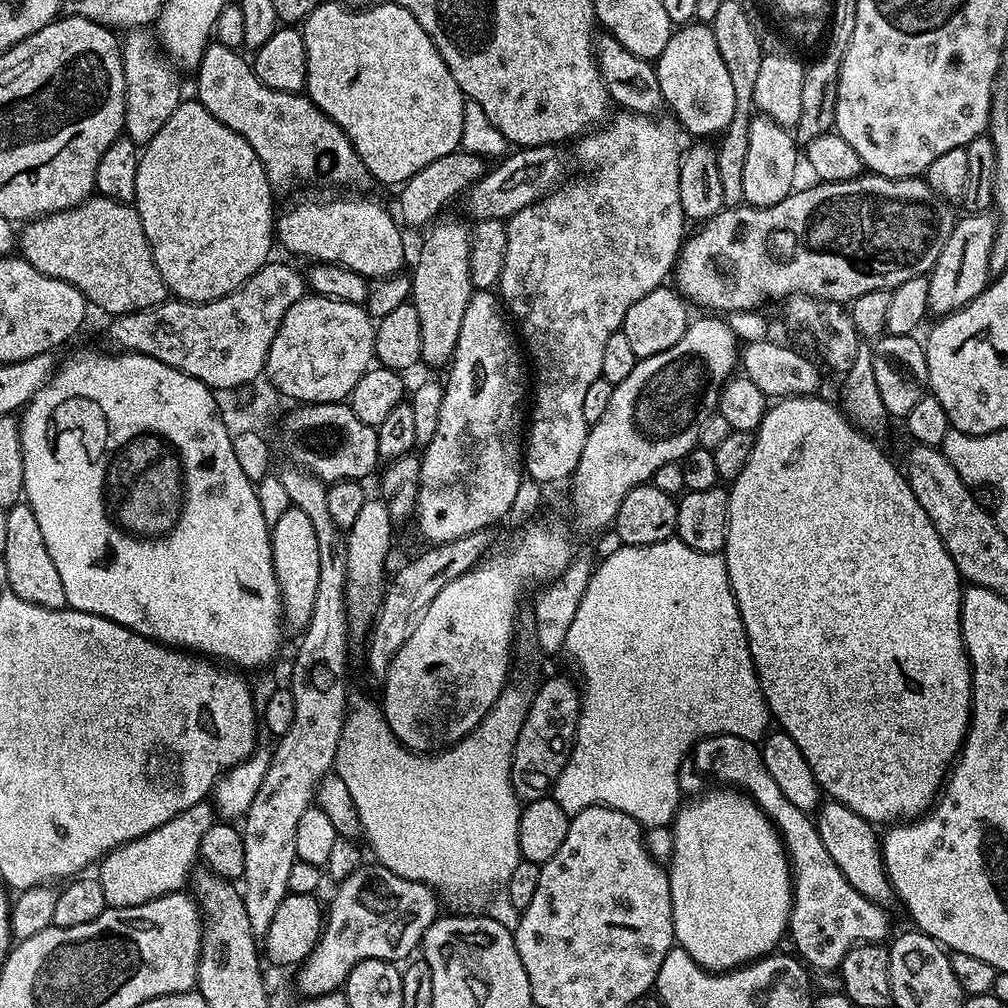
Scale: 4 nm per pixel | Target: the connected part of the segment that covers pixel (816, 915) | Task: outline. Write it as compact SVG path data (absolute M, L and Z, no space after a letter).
M730 734L707 736L696 741L690 759L686 764L686 772L696 776L705 772L708 776L717 776L719 783L724 786L735 786L743 790L756 801L756 805L770 817L784 842L784 851L788 853L788 863L792 865L792 913L788 919L790 940L796 943L795 955L809 969L821 968L824 974L839 969L842 958L846 958L848 951L856 944L878 944L889 939L888 936L888 908L882 904L875 904L870 898L858 894L850 882L846 882L846 874L838 870L838 862L830 858L826 846L822 846L822 838L818 834L813 817L807 812L798 810L794 802L786 802L786 794L778 790L774 778L770 778L770 770L766 770L766 762L762 758L760 748L753 741L743 740Z

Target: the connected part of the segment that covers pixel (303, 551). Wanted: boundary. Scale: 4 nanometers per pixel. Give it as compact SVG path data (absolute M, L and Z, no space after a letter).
M293 507L282 514L270 531L274 574L280 587L282 620L287 627L289 624L292 628L303 630L314 614L314 596L318 594L318 534L314 534L314 522L310 522L309 516Z

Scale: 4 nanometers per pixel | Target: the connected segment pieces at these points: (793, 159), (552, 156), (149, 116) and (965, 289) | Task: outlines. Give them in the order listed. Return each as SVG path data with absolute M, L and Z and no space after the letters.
M753 115L749 124L748 154L742 177L743 201L749 207L769 208L786 198L795 187L798 146L793 135L768 116Z
M556 146L520 148L501 159L497 163L500 165L493 172L492 169L485 171L484 177L476 181L466 193L471 219L507 221L508 217L518 214L518 210L535 204L537 200L548 195L565 179L564 156L560 150Z
M132 30L123 37L124 77L126 78L126 114L123 135L143 146L166 126L170 114L182 103L180 96L181 73L162 55L157 37L148 30Z
M969 211L968 216L961 215L956 225L950 230L950 238L946 238L946 246L942 246L942 254L938 254L936 265L928 276L930 294L928 310L936 316L948 315L966 307L971 300L978 298L990 283L990 246L994 242L996 218L991 211Z

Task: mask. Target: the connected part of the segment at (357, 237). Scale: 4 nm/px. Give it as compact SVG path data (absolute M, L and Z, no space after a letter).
M344 196L325 204L308 200L281 216L279 213L274 236L279 247L281 244L286 251L305 256L308 262L343 264L366 278L394 276L403 269L400 267L404 264L404 240L400 237L397 217L393 213L392 216L368 196Z

